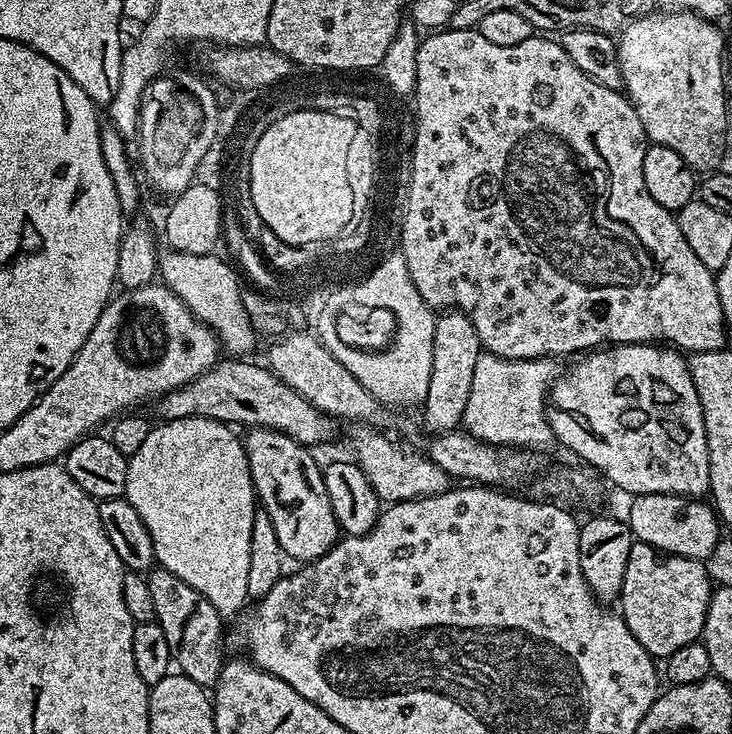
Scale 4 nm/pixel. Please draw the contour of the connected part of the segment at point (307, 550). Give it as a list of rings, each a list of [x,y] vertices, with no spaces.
[[[254,428],[243,437],[244,453],[250,466],[252,484],[256,488],[259,507],[267,512],[278,534],[285,557],[299,562],[317,560],[336,545],[342,529],[326,498],[326,482],[321,461],[311,456],[305,445],[299,444],[273,428]]]

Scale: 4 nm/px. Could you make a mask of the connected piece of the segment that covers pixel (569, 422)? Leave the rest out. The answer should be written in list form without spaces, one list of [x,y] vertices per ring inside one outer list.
[[[653,342],[604,346],[589,351],[580,359],[584,358],[565,376],[564,373],[557,375],[551,385],[550,403],[546,411],[553,437],[557,441],[561,440],[580,459],[577,461],[595,470],[605,481],[608,479],[614,487],[628,492],[629,497],[646,494],[707,497],[710,458],[706,426],[685,353],[675,347]]]

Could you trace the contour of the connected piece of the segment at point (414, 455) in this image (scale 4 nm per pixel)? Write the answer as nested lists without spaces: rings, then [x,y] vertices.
[[[356,426],[352,432],[354,462],[366,474],[374,494],[382,502],[401,504],[403,500],[420,500],[423,496],[437,496],[448,491],[450,477],[446,470],[434,463],[428,455],[413,447],[391,440],[391,435],[367,426]]]

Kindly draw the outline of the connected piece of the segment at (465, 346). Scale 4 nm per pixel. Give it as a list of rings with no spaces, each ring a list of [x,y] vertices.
[[[444,310],[436,317],[434,338],[432,339],[432,361],[430,362],[430,386],[422,405],[423,411],[432,412],[432,432],[451,432],[461,427],[466,410],[466,402],[470,402],[470,386],[474,382],[474,366],[478,366],[478,358],[482,354],[478,330],[464,312]]]

